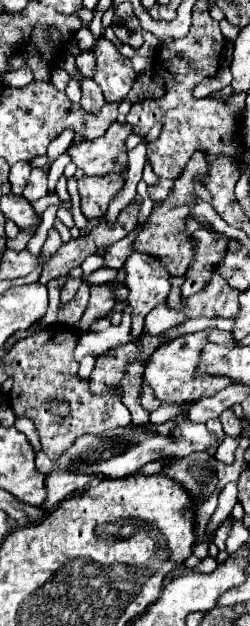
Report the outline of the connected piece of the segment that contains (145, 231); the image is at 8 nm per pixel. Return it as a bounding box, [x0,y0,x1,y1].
[134,152,206,276]

